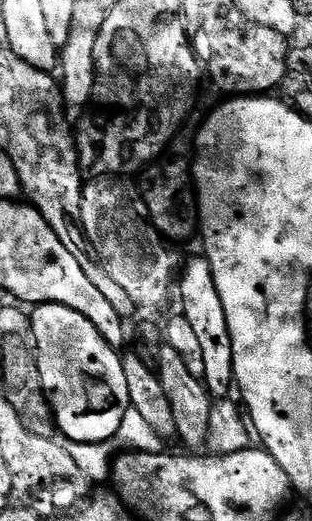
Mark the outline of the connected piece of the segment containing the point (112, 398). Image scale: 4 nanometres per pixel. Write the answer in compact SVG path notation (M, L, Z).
M39 305L33 310L30 318L32 331L36 335L36 347L38 348L38 370L42 386L46 392L46 397L50 400L50 409L54 412L54 423L59 434L63 433L66 441L79 441L80 443L100 443L112 439L116 431L120 431L120 423L124 415L130 409L130 396L128 395L128 379L124 379L124 367L122 366L122 357L119 350L112 348L107 341L92 327L92 323L84 315L77 313L75 309L69 309L63 305Z

